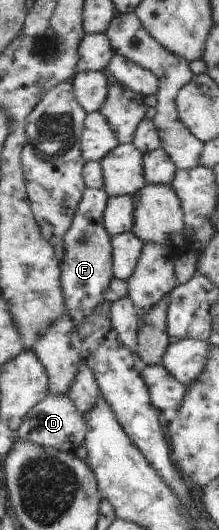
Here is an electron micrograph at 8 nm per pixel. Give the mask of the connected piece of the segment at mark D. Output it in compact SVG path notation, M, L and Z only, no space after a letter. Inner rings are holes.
M48 392L46 398L24 416L16 434L20 439L30 441L34 445L76 452L79 446L85 444L86 431L83 416L72 399L68 395L50 395Z

